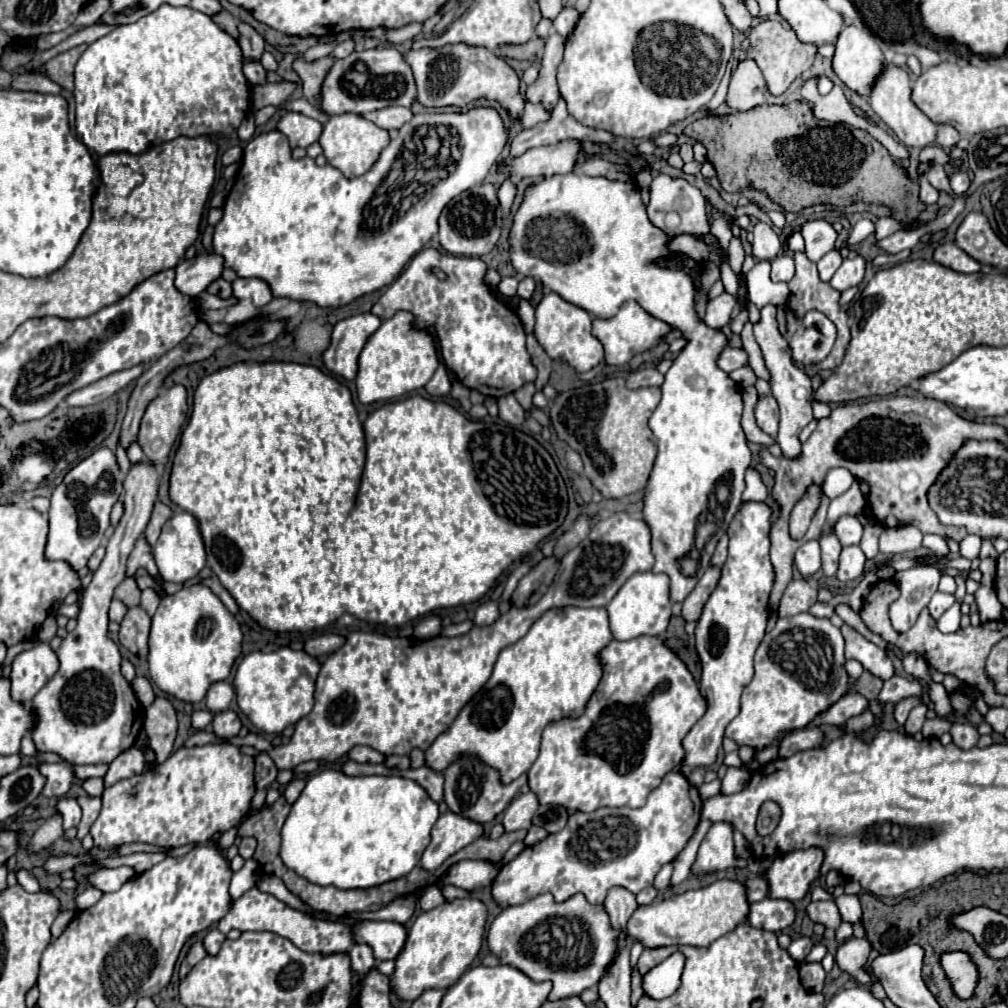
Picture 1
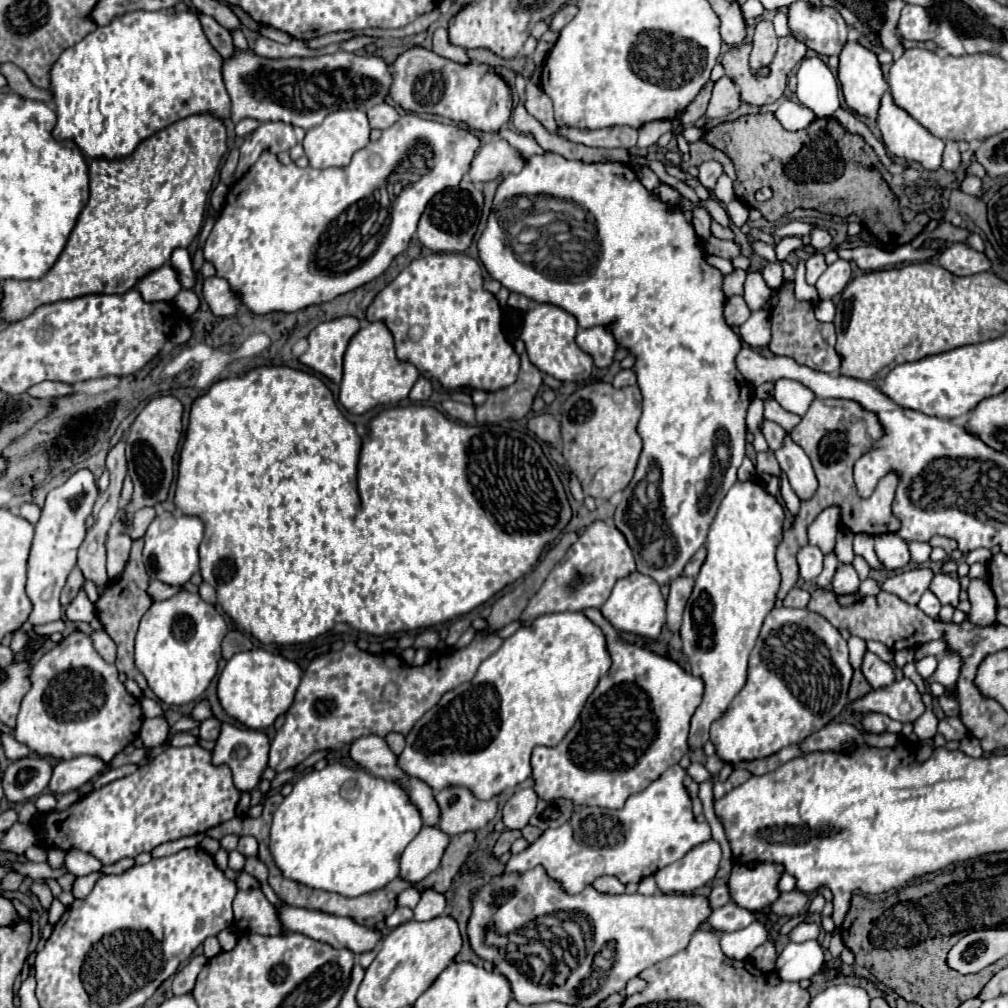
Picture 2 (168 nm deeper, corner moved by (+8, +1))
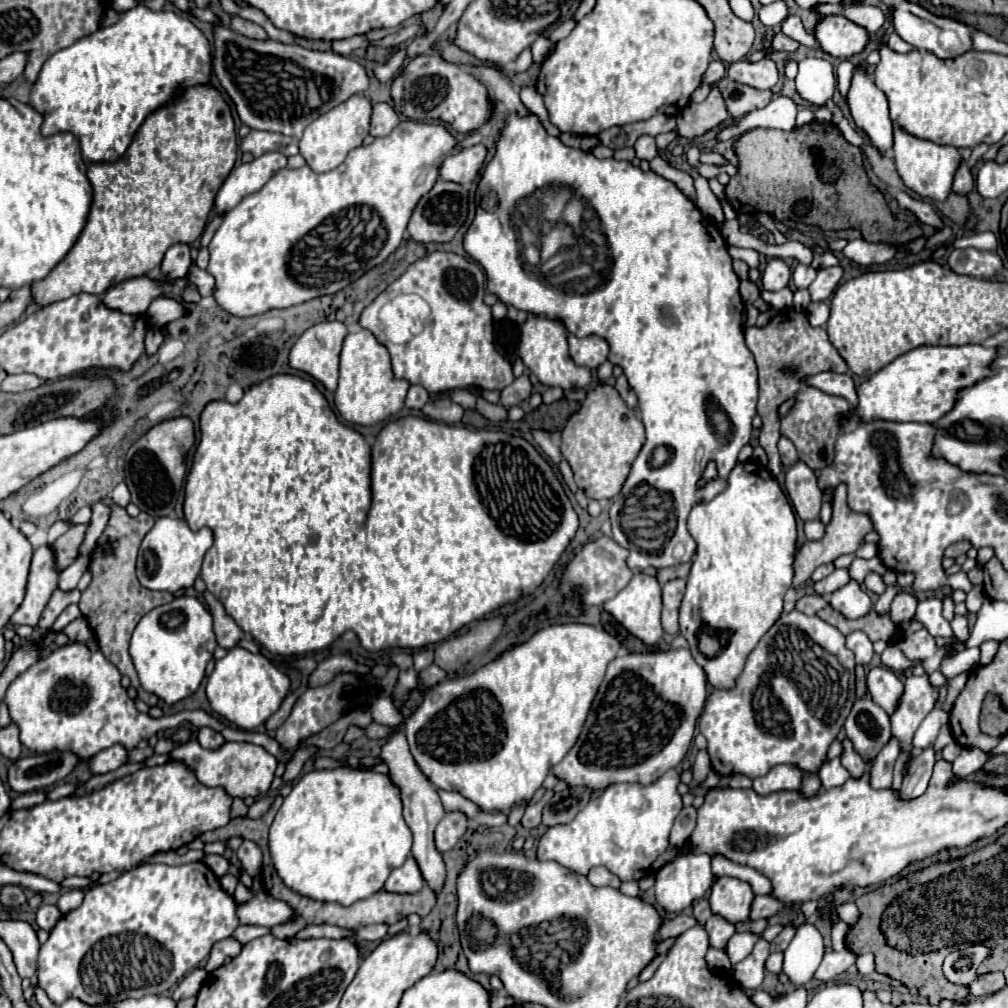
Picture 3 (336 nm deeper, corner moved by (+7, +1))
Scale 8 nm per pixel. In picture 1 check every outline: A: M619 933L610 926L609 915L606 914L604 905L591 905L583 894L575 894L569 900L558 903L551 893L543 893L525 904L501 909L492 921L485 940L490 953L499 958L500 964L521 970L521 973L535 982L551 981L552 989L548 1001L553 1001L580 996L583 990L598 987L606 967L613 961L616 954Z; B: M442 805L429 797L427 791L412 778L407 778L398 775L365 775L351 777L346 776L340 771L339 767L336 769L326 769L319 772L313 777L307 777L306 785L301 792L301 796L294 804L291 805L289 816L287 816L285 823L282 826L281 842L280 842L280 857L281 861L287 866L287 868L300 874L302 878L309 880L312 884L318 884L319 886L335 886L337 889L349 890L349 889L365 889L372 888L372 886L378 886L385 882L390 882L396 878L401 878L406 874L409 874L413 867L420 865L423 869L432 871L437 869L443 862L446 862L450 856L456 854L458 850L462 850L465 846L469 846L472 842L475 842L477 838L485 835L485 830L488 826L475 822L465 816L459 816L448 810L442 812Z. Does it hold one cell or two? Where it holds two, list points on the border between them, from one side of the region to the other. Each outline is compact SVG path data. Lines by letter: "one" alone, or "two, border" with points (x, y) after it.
A: one
B: two, border (441, 811), (430, 830), (430, 842), (421, 854), (420, 864)

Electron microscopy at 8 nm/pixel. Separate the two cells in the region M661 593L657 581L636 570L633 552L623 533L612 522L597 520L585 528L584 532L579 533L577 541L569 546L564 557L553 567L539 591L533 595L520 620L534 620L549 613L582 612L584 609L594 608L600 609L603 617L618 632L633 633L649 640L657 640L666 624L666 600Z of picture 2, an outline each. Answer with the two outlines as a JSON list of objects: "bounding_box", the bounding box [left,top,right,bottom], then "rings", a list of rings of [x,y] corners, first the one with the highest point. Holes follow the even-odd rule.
[{"bounding_box":[520,520,635,620],"rings":[[[597,520],[579,533],[577,541],[569,546],[564,557],[553,567],[539,591],[533,595],[520,620],[534,620],[549,613],[600,609],[615,583],[635,570],[633,552],[623,533],[612,522]]]},{"bounding_box":[600,570,666,640],"rings":[[[635,570],[615,583],[600,611],[618,632],[633,633],[649,640],[657,640],[666,624],[666,600],[661,593],[657,581]]]}]

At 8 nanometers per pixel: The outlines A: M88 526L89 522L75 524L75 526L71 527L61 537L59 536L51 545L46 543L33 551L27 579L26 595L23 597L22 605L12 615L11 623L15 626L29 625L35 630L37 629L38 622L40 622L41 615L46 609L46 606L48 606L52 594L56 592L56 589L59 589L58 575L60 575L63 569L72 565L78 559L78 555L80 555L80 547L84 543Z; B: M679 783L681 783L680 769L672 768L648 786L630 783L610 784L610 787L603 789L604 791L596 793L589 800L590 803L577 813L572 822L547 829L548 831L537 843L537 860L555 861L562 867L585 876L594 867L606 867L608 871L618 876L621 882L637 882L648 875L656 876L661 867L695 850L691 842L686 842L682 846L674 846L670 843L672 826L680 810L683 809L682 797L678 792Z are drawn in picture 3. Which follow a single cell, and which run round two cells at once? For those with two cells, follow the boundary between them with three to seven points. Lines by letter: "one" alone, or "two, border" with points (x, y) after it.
A: two, border (52, 544), (51, 546), (55, 553), (55, 566), (59, 572)
B: one

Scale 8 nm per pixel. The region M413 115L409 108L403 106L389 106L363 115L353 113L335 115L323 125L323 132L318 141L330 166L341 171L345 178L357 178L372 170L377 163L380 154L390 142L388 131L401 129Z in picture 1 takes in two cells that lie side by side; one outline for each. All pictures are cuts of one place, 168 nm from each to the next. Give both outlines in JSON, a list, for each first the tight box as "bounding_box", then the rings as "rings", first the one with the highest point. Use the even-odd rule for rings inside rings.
[{"bounding_box":[362,106,413,131],"rings":[[[389,106],[388,108],[366,112],[362,117],[389,131],[401,129],[406,122],[411,120],[413,115],[409,108]]]},{"bounding_box":[318,113,389,179],"rings":[[[347,113],[332,116],[329,122],[323,125],[323,132],[318,141],[328,164],[341,171],[345,178],[353,179],[372,170],[380,154],[388,146],[389,137],[387,130],[376,126],[362,115]]]}]

